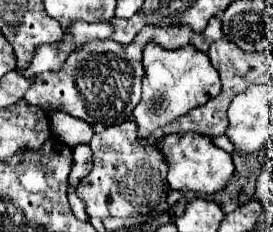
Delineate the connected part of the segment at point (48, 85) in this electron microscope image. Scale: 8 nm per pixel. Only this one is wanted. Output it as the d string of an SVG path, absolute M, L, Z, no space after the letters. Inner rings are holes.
M214 17L206 25L206 31L190 31L190 27L142 27L134 37L134 43L122 47L114 41L94 41L72 51L60 71L38 75L34 85L26 91L24 99L30 105L40 105L44 111L50 107L62 107L76 119L90 125L118 125L132 117L134 107L140 101L140 81L142 81L142 51L148 41L156 41L162 47L184 47L194 43L202 53L208 51L210 43L222 37L222 25ZM96 69L96 71L94 71Z

